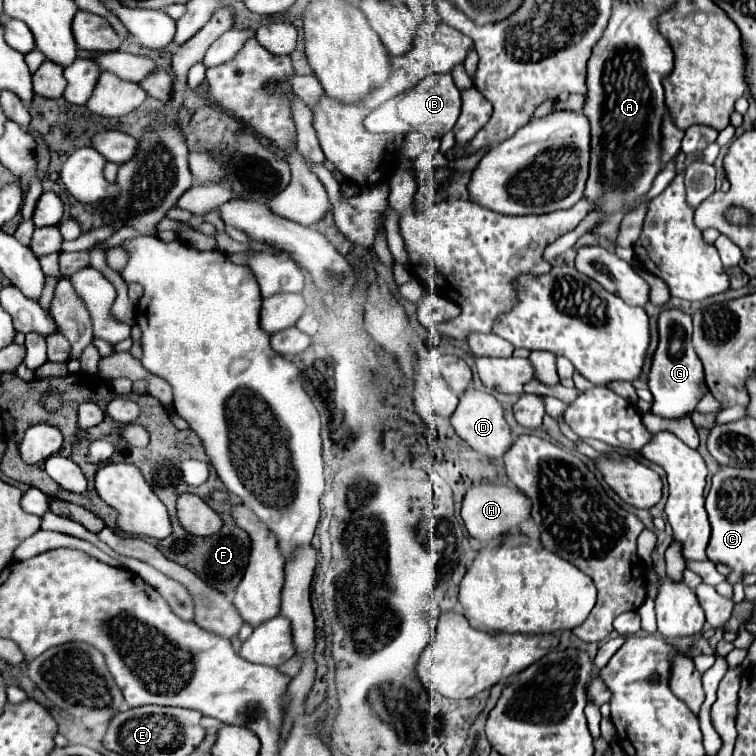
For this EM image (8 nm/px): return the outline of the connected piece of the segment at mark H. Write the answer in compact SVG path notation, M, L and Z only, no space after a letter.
M479 485L465 493L461 517L465 521L469 535L479 539L481 543L487 543L495 537L507 535L509 529L519 527L523 521L527 521L531 517L531 501L521 491L505 485Z

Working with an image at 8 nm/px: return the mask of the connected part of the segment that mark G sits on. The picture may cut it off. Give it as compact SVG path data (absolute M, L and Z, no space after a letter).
M661 309L657 327L659 327L659 343L647 373L647 385L653 395L651 413L663 419L681 419L691 415L697 403L707 393L701 387L703 383L701 361L697 359L697 353L693 351L691 345L691 315L681 309Z

